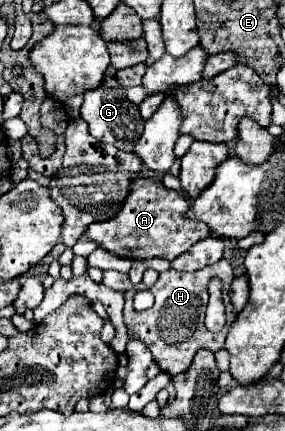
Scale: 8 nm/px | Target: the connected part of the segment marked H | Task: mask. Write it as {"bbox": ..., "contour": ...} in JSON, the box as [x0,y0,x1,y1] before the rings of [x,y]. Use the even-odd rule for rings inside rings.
{"bbox":[103,259,235,375],"contour":[[[221,259],[219,263],[199,269],[195,273],[181,273],[175,269],[163,271],[157,279],[157,283],[149,289],[155,295],[155,305],[153,309],[141,311],[137,313],[133,309],[133,293],[137,291],[137,287],[133,287],[133,283],[129,281],[127,273],[119,273],[119,271],[105,271],[103,275],[103,285],[117,289],[117,291],[125,291],[125,323],[129,329],[129,335],[143,341],[147,345],[147,349],[153,353],[155,363],[169,375],[177,375],[177,373],[185,373],[191,367],[191,361],[195,357],[195,353],[199,349],[207,349],[207,351],[219,351],[225,343],[225,335],[229,331],[229,327],[233,325],[235,319],[235,309],[231,305],[231,299],[227,295],[227,289],[233,281],[233,271],[231,265]],[[213,275],[219,275],[219,279],[223,281],[223,303],[227,309],[227,323],[219,333],[211,333],[207,331],[203,319],[205,319],[205,309],[207,309],[207,283]]]}

